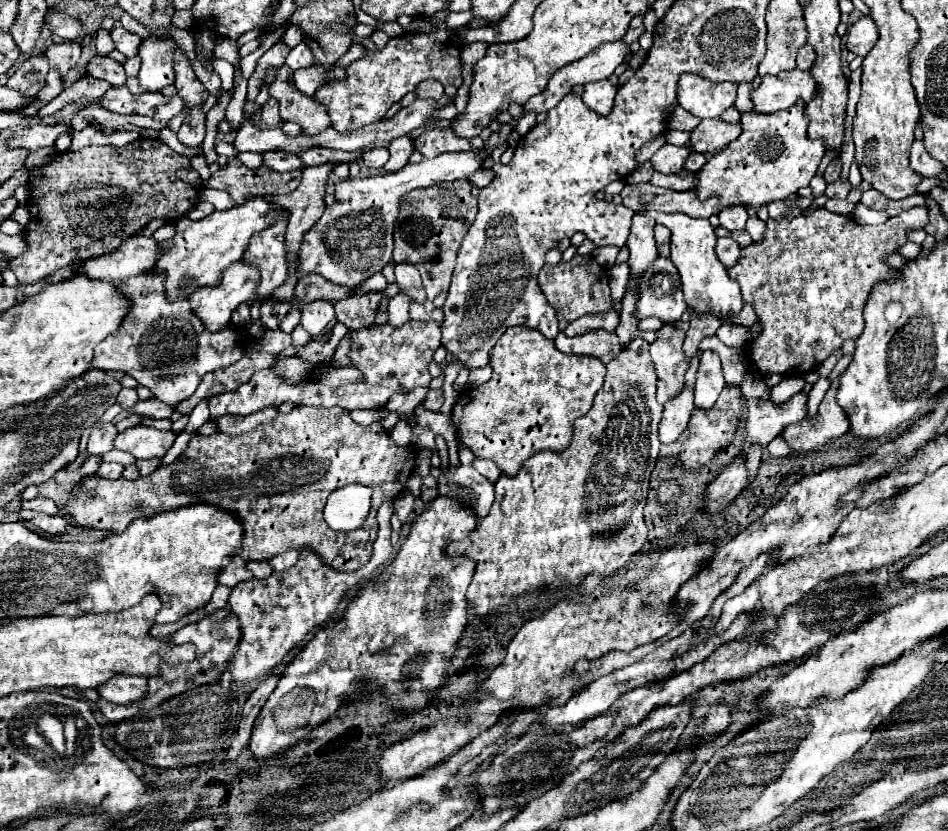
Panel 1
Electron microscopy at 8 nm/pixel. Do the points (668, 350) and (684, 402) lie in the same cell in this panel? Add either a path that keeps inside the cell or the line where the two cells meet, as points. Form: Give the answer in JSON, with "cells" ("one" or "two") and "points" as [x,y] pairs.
{"cells":"two","points":[[663,405],[668,400],[670,400],[670,398],[673,398],[675,395],[677,395],[677,393],[683,388],[683,385],[685,385]]}

